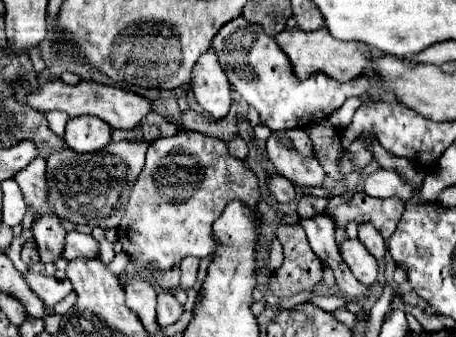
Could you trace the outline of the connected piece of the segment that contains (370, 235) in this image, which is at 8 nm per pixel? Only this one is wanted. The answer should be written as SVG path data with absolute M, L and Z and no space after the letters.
M361 224L361 226L359 226L359 240L361 240L361 244L365 244L365 248L367 248L379 262L385 260L385 256L387 256L385 240L379 236L379 232L377 232L371 224Z

